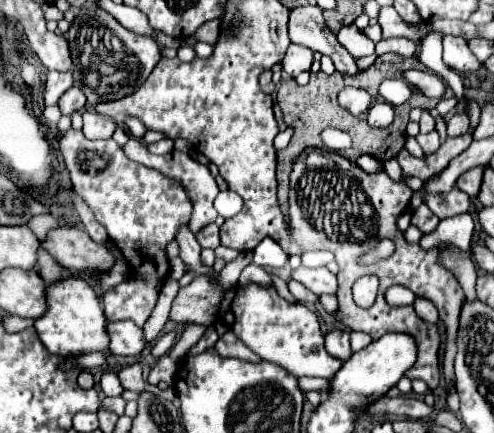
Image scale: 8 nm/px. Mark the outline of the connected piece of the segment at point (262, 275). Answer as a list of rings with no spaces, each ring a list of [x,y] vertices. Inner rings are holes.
[[[249,264],[243,272],[241,272],[241,276],[239,276],[239,286],[245,286],[245,284],[267,284],[267,286],[273,286],[273,280],[271,280],[271,276],[261,268],[261,266],[257,266],[257,264]]]

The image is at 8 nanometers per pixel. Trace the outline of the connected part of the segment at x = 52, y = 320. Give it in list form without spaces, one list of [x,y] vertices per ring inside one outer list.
[[[79,276],[57,282],[57,286],[47,288],[47,312],[35,322],[35,330],[51,354],[57,356],[79,356],[89,352],[101,352],[105,358],[111,356],[107,320],[97,300],[95,290]]]

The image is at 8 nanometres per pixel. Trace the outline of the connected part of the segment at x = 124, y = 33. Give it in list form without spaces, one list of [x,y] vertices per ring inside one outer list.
[[[81,6],[67,32],[67,42],[73,60],[75,84],[81,86],[87,102],[95,106],[105,100],[119,100],[133,94],[157,66],[157,62],[161,60],[161,52],[153,38],[137,36],[131,30],[123,28],[111,14],[91,8],[95,6]]]

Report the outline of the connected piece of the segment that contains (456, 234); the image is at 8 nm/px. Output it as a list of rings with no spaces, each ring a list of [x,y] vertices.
[[[469,214],[443,218],[435,232],[431,232],[429,236],[423,236],[419,240],[419,246],[423,250],[429,250],[435,244],[449,242],[449,244],[455,244],[455,246],[459,246],[463,250],[469,250],[471,236],[473,236],[473,226],[475,226],[475,222],[473,222],[473,218]]]

